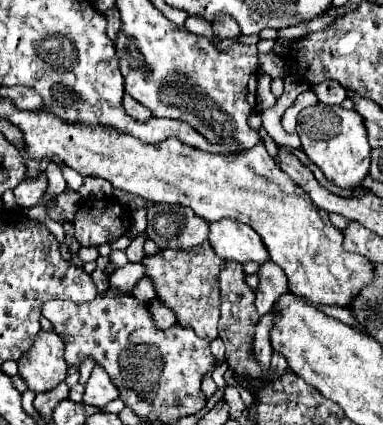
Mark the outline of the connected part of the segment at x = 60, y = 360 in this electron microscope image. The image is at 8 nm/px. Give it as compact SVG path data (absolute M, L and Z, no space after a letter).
M39 332L29 354L19 360L19 376L27 380L29 390L33 392L47 392L53 390L57 384L61 384L67 376L67 364L65 364L65 344L55 332Z

